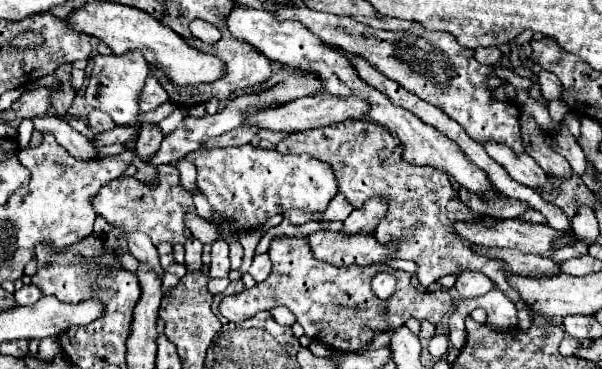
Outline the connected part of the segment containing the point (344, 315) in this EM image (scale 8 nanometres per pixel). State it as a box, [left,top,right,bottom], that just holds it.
[218,236,454,352]

